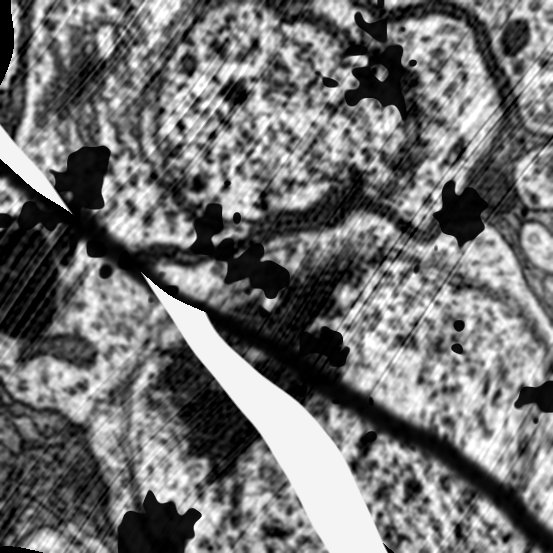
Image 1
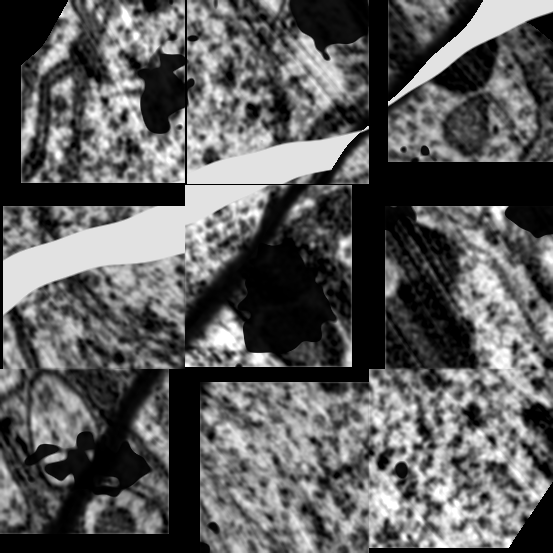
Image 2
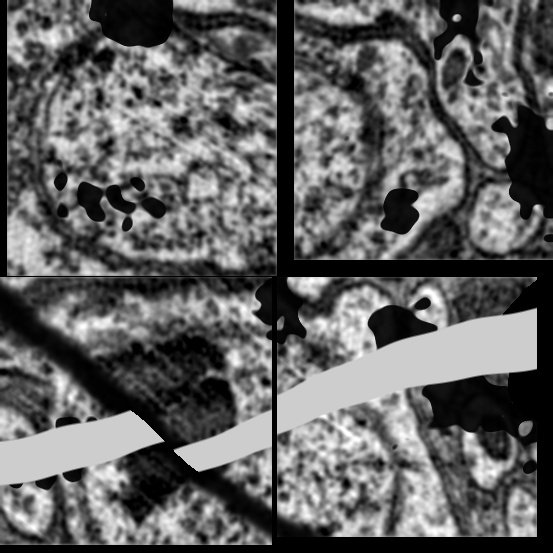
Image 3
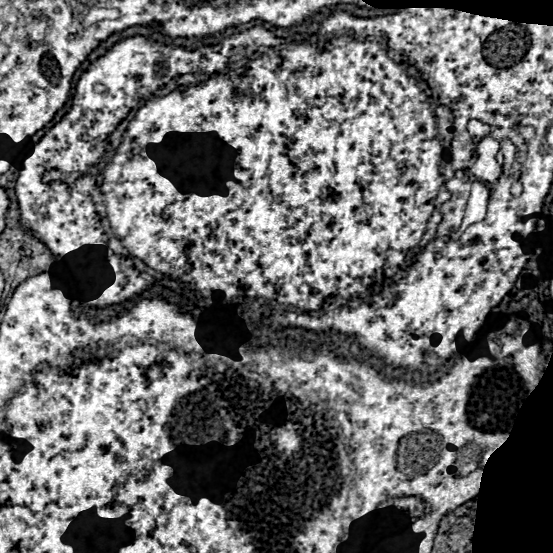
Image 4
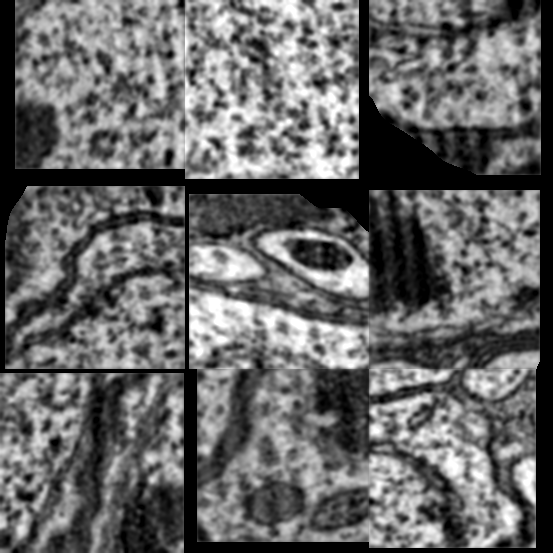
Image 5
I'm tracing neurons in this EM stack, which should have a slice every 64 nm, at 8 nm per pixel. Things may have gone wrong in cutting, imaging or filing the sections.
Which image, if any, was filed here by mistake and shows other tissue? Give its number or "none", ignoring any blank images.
none

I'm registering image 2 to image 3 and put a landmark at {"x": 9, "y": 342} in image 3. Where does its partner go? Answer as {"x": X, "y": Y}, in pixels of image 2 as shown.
{"x": 493, "y": 140}

